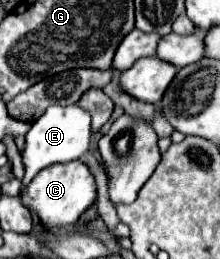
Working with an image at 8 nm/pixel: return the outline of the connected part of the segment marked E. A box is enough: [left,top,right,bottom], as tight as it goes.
[22,105,92,188]

